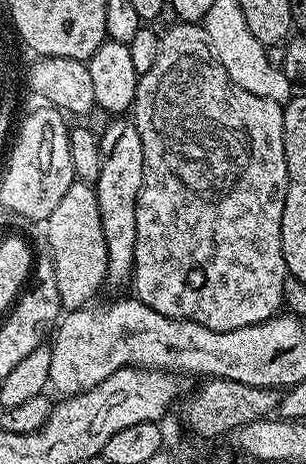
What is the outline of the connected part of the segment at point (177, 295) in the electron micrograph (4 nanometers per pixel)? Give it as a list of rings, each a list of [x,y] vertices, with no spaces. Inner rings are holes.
[[[174,22],[174,25],[166,33],[164,31],[161,33],[160,51],[156,53],[156,62],[153,64],[152,70],[139,75],[136,98],[132,109],[134,125],[136,130],[140,130],[140,142],[144,142],[144,182],[142,183],[142,189],[138,195],[138,205],[136,206],[136,254],[134,255],[132,285],[134,284],[133,295],[140,302],[144,302],[144,306],[152,306],[152,310],[156,310],[168,318],[191,320],[200,326],[208,326],[217,332],[227,332],[228,330],[236,330],[244,326],[252,326],[253,324],[264,322],[270,316],[279,315],[281,308],[278,307],[282,304],[282,291],[286,288],[286,280],[288,281],[284,250],[282,249],[282,219],[284,218],[284,202],[286,201],[286,191],[288,190],[288,166],[286,165],[286,151],[284,150],[284,114],[282,109],[283,105],[272,102],[268,98],[260,98],[256,94],[248,94],[248,90],[244,90],[244,86],[236,86],[236,82],[228,74],[225,64],[214,55],[214,49],[210,47],[210,42],[206,39],[206,29],[201,23]]]

